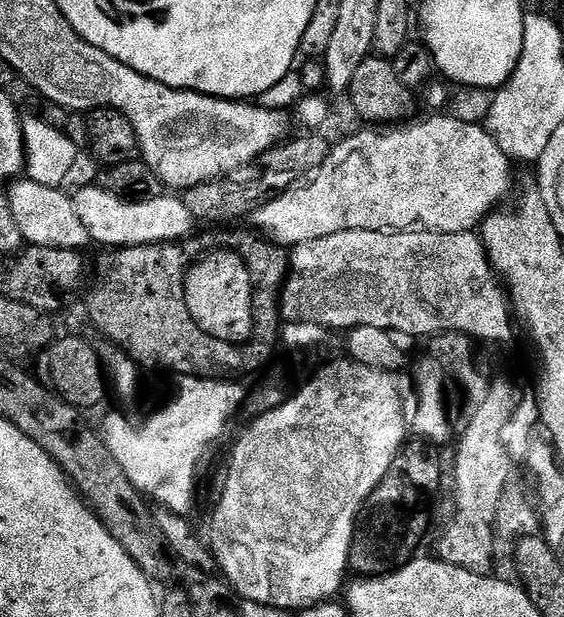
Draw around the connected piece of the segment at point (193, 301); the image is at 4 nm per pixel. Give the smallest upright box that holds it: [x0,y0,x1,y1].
[185,249,255,342]

